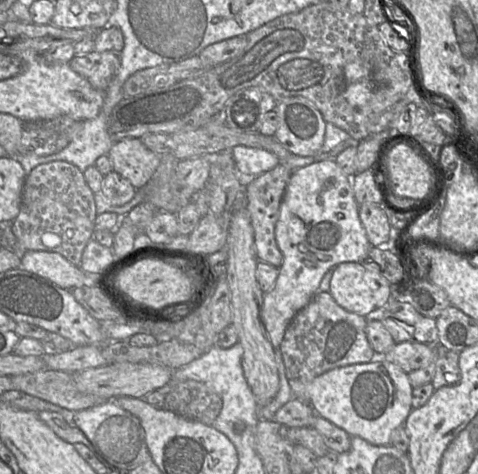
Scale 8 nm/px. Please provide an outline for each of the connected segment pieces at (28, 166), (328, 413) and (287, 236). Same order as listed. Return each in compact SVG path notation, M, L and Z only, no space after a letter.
M101 109L95 118L76 123L73 139L60 152L47 156L19 154L16 159L23 166L26 175L30 174L36 166L50 161L66 161L83 172L89 166L95 165L100 156L107 155L114 144L107 130L108 119L109 110L104 116Z
M382 357L369 363L329 370L307 386L307 402L316 414L375 446L390 445L392 431L404 426L412 410L412 389L408 373Z
M335 159L314 162L291 173L275 225L275 239L283 260L274 286L263 295L261 321L272 346L278 349L288 325L317 294L326 272L345 262L363 263L372 247L359 218L359 205L354 197L351 177L341 170Z

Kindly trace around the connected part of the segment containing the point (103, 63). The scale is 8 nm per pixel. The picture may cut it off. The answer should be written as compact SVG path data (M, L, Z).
M91 51L84 55L74 55L69 64L95 89L106 92L119 72L120 59L119 53Z

